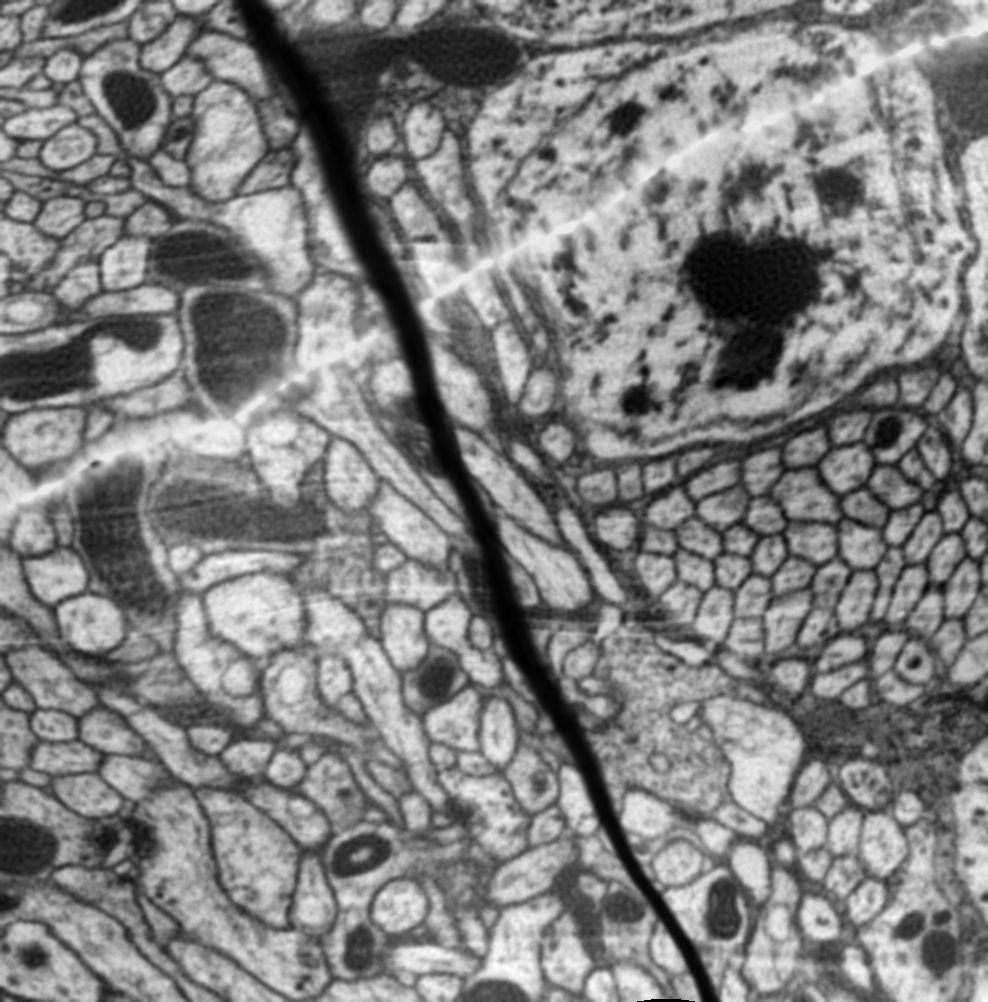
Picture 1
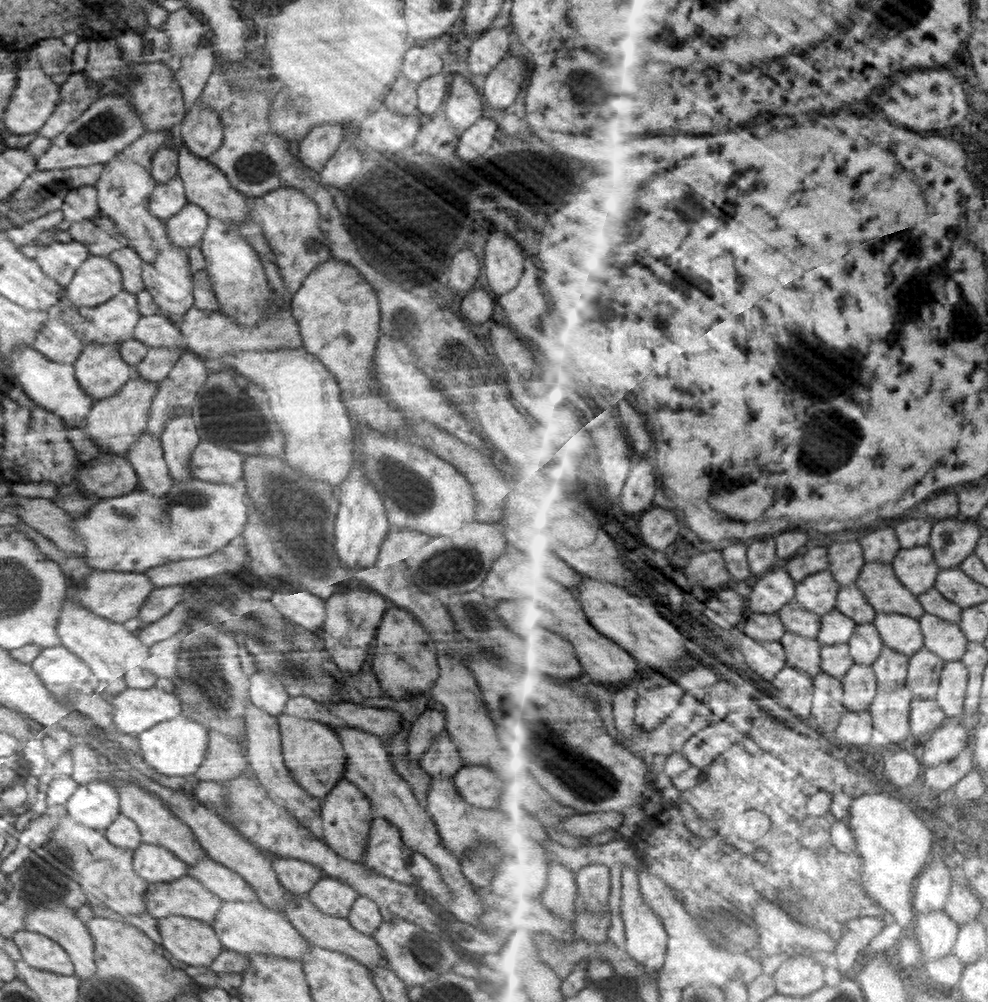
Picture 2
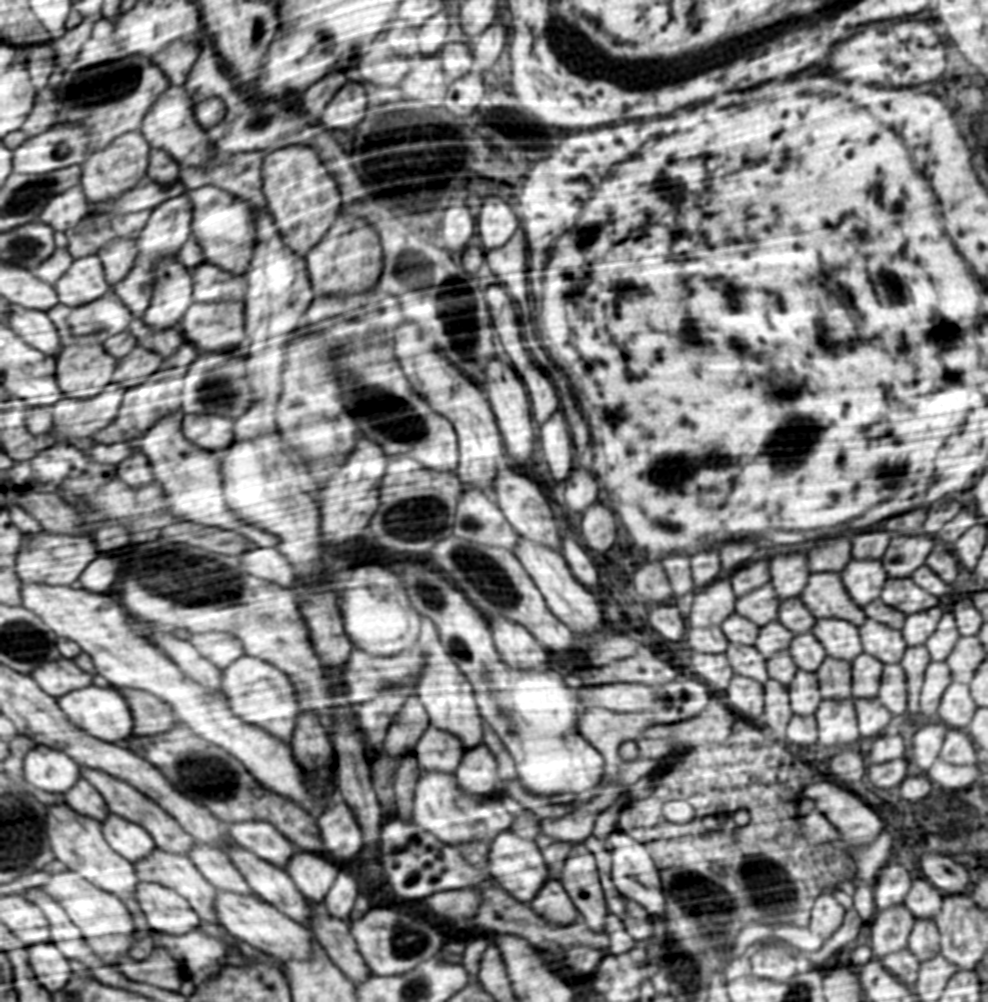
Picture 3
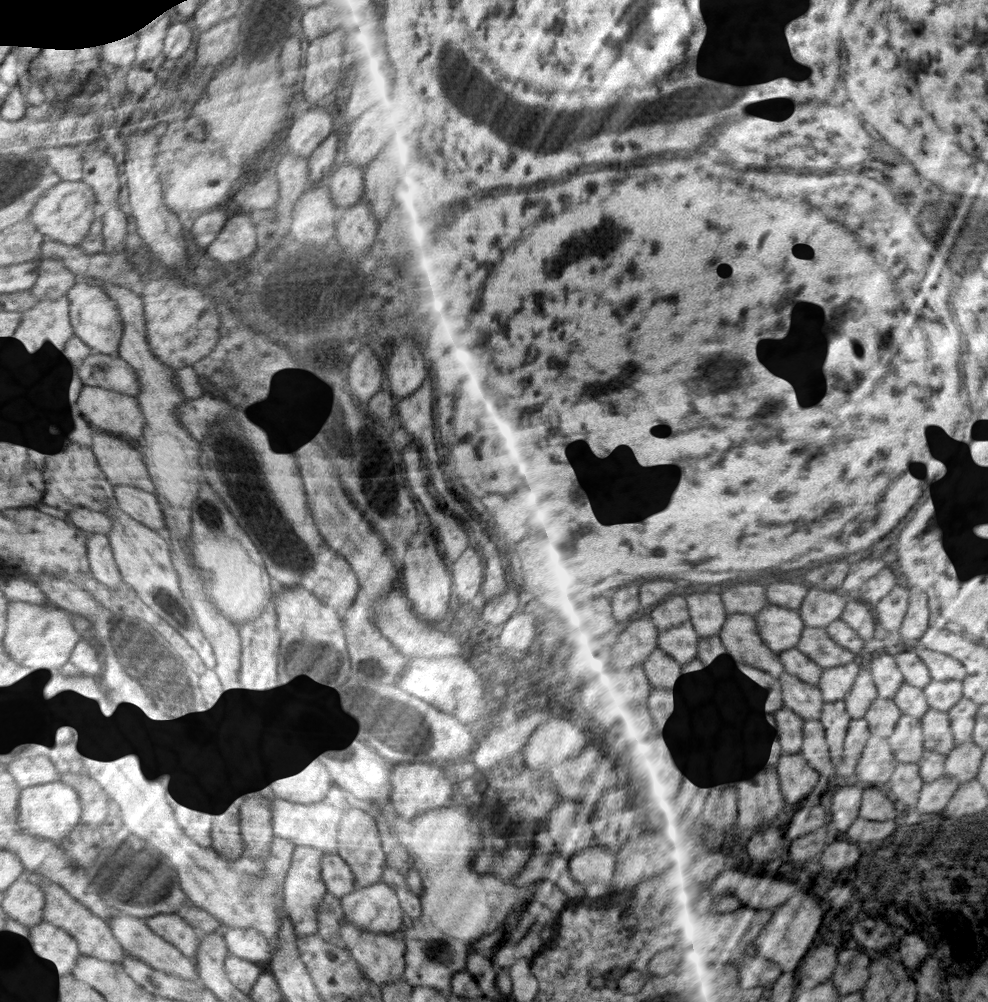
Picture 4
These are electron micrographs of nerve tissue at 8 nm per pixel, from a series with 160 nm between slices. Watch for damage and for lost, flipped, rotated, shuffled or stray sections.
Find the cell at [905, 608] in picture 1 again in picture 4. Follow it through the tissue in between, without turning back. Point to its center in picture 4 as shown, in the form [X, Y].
[858, 732]

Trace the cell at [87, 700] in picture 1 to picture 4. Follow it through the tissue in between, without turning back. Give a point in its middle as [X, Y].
[95, 936]

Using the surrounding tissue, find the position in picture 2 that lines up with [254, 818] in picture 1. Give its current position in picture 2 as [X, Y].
[338, 962]

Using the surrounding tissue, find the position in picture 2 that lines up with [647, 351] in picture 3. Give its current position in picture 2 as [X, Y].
[702, 363]

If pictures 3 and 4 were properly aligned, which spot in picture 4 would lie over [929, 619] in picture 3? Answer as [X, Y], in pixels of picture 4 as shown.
[853, 672]

